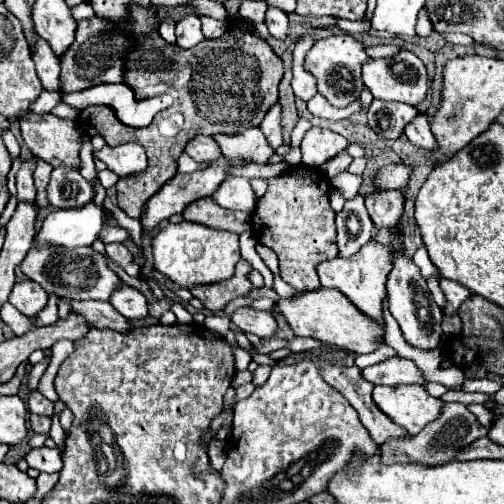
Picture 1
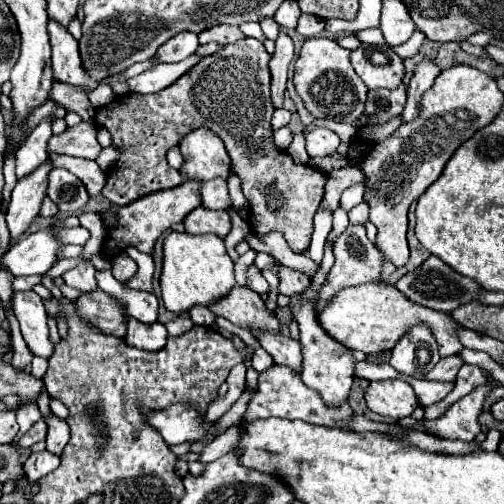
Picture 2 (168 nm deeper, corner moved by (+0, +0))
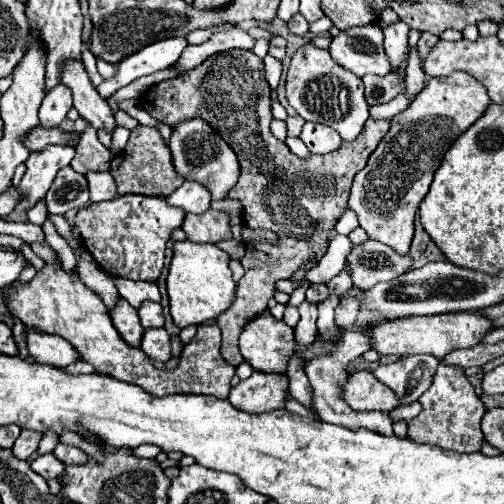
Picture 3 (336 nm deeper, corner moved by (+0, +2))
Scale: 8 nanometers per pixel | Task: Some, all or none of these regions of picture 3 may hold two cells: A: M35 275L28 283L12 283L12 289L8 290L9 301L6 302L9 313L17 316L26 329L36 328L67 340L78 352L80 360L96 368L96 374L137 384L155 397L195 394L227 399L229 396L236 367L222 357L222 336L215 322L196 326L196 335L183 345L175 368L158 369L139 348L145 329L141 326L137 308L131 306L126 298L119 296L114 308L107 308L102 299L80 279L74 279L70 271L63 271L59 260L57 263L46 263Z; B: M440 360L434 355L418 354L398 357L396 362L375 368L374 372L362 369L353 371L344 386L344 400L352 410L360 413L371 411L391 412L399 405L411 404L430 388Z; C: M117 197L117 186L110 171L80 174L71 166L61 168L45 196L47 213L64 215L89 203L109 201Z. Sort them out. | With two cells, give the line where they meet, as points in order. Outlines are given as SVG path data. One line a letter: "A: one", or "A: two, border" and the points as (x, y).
A: two, border (109, 309), (108, 315), (111, 323), (119, 335), (130, 345), (138, 347)
B: two, border (373, 372), (397, 396), (399, 404)
C: two, border (85, 175), (87, 189), (89, 202)

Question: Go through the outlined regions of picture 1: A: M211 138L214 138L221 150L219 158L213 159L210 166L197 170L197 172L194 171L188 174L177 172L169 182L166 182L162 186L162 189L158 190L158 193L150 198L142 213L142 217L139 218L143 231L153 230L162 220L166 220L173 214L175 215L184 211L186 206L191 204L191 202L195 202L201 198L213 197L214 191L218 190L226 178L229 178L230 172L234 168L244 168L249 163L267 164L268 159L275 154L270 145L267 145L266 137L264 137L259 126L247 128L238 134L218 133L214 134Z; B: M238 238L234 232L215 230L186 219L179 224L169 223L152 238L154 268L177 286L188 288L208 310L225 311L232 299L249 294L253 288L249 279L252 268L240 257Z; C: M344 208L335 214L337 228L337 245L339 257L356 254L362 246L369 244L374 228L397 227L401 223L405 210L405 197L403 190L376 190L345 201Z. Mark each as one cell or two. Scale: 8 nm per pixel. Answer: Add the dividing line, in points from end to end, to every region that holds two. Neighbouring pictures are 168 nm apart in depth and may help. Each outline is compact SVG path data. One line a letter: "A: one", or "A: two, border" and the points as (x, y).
A: two, border (221, 153), (228, 156), (245, 158), (249, 162)
B: two, border (240, 258), (235, 264), (231, 276), (214, 283), (200, 283), (189, 289)
C: two, border (364, 197), (364, 204), (374, 227)

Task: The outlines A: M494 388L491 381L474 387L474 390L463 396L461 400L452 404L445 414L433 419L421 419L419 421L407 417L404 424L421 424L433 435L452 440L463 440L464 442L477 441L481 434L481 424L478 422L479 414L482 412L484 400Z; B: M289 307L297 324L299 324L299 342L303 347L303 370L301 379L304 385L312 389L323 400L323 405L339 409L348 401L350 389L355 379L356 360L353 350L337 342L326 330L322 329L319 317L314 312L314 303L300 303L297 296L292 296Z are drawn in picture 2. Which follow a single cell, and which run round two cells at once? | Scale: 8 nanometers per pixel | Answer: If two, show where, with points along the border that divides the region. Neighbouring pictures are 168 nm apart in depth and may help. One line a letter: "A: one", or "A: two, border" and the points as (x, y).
A: one
B: one

